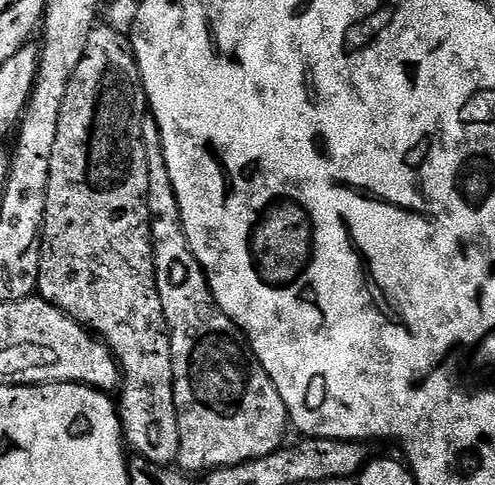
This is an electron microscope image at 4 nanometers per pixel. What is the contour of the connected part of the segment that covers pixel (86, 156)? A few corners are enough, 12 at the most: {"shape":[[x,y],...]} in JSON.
{"shape":[[133,42],[67,82],[36,295],[121,370],[123,440],[179,454]]}

